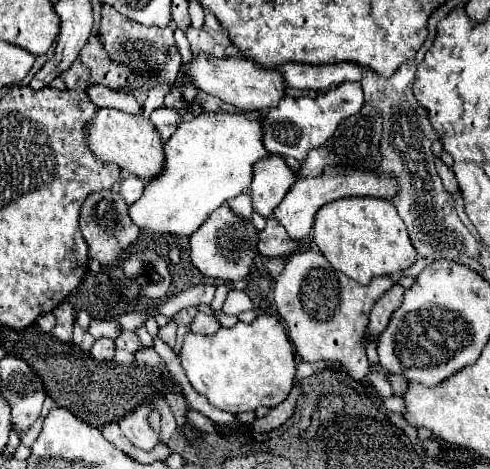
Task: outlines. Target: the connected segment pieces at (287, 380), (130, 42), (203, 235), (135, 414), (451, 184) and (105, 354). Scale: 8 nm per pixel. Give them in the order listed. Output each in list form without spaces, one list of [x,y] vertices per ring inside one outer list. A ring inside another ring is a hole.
[[[269,314],[257,316],[251,324],[237,322],[233,328],[221,328],[211,336],[189,332],[179,356],[191,386],[207,396],[215,408],[231,414],[257,410],[259,406],[273,408],[293,388],[295,350],[285,326]]]
[[[111,6],[101,8],[101,28],[99,36],[105,44],[107,54],[117,60],[127,64],[129,68],[137,72],[159,72],[159,66],[165,64],[167,50],[175,44],[173,40],[173,30],[167,28],[157,28],[157,26],[143,26],[139,22],[131,22],[131,18],[115,12]]]
[[[223,204],[223,206],[219,206],[219,210],[215,210],[207,218],[207,222],[197,232],[193,232],[189,236],[191,262],[205,276],[223,278],[225,282],[237,282],[251,272],[253,260],[257,256],[255,242],[257,242],[257,232],[255,232],[253,224],[243,222],[239,216],[235,216],[231,212],[231,208],[227,204]]]
[[[139,406],[137,410],[133,410],[131,414],[127,414],[127,416],[119,422],[121,430],[125,432],[125,436],[127,436],[137,448],[141,448],[141,450],[151,450],[151,448],[159,442],[157,434],[151,430],[151,426],[149,426],[149,422],[147,422],[147,414],[149,414],[151,410],[153,410],[151,406]]]
[[[437,158],[437,160],[435,160],[435,164],[437,164],[437,172],[439,172],[441,180],[443,180],[443,186],[445,186],[445,188],[447,188],[447,190],[453,194],[453,192],[457,190],[457,180],[455,180],[453,170],[451,170],[449,166],[445,166],[441,158]]]
[[[99,338],[89,352],[91,352],[91,356],[95,360],[113,360],[113,356],[115,356],[115,342],[111,342],[109,338]]]

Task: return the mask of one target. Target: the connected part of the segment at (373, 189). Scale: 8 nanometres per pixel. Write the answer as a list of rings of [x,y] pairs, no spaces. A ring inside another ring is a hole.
[[[337,166],[337,168],[327,168],[323,170],[321,176],[315,178],[303,178],[297,180],[291,190],[285,194],[281,204],[275,208],[275,216],[279,222],[285,226],[287,234],[293,240],[305,240],[313,228],[315,214],[319,212],[321,206],[339,200],[339,198],[351,198],[351,196],[373,196],[373,198],[385,198],[393,200],[399,194],[399,182],[393,174],[387,172],[377,172],[377,170],[359,170],[359,168],[347,168],[347,166]]]

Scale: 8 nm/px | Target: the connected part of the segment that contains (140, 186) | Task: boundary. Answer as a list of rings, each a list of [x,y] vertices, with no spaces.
[[[131,176],[131,178],[127,178],[127,180],[121,182],[119,194],[125,198],[127,204],[133,204],[133,202],[137,202],[137,200],[141,198],[141,194],[143,194],[143,190],[145,190],[145,184],[147,184],[147,182],[139,180],[137,176]]]

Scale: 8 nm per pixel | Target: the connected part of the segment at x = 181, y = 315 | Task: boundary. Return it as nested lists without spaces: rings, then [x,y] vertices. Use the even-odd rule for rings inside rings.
[[[185,308],[185,310],[181,310],[181,312],[177,312],[177,314],[173,316],[173,322],[179,324],[179,326],[189,326],[195,314],[197,314],[195,308]]]

